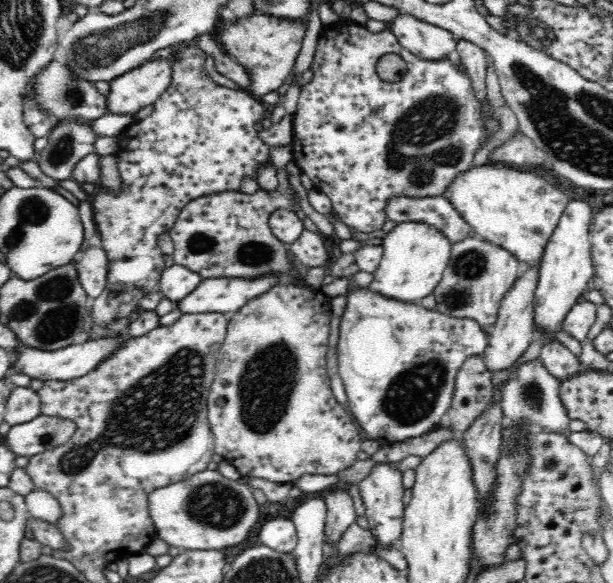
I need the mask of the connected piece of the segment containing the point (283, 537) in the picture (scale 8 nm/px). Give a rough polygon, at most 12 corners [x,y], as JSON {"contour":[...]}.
{"contour":[[291,519],[257,528],[259,545],[291,555],[298,543]]}

